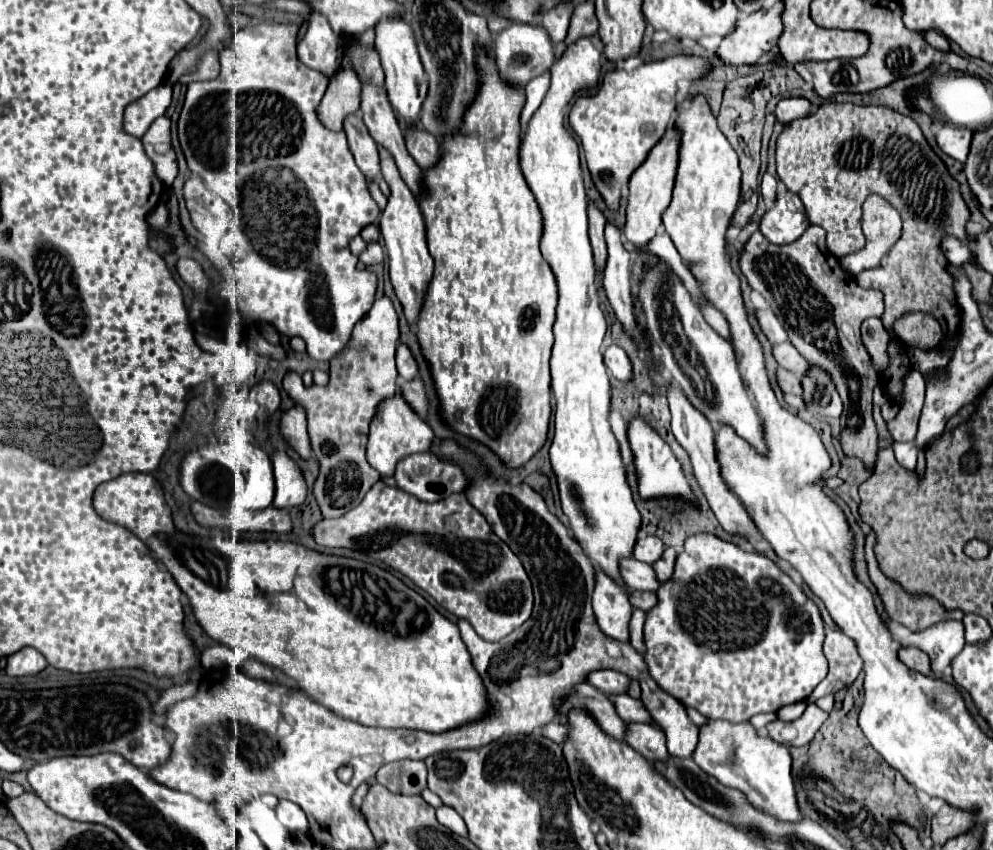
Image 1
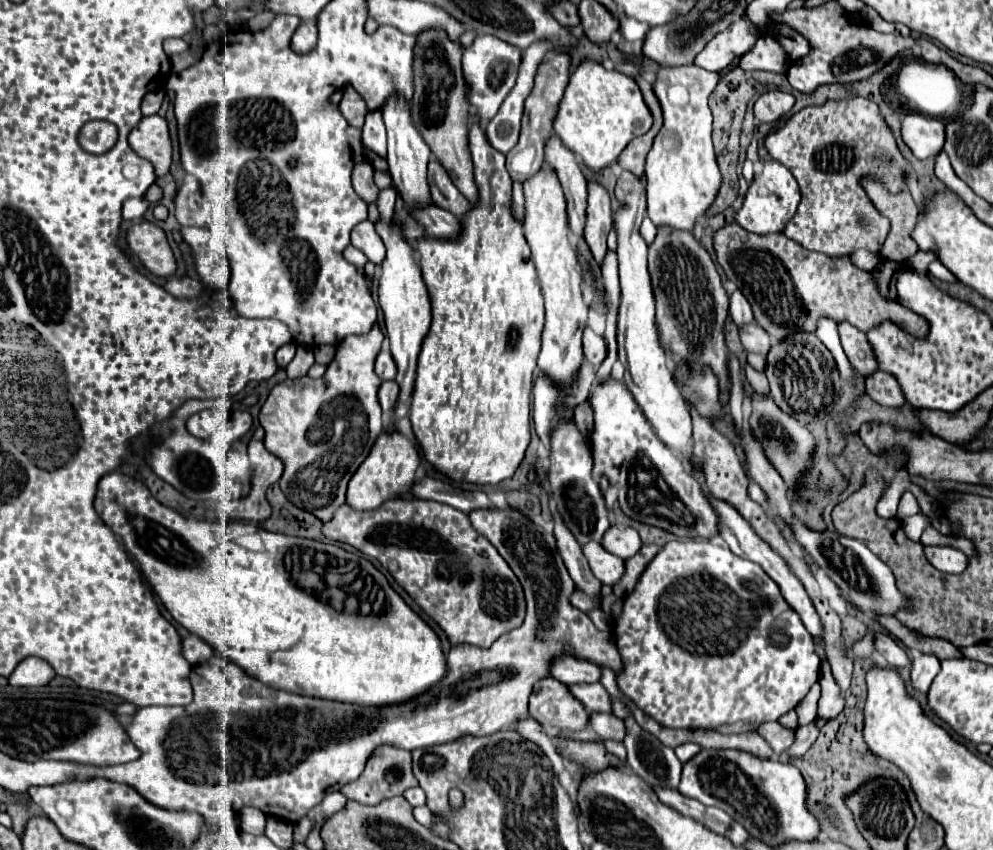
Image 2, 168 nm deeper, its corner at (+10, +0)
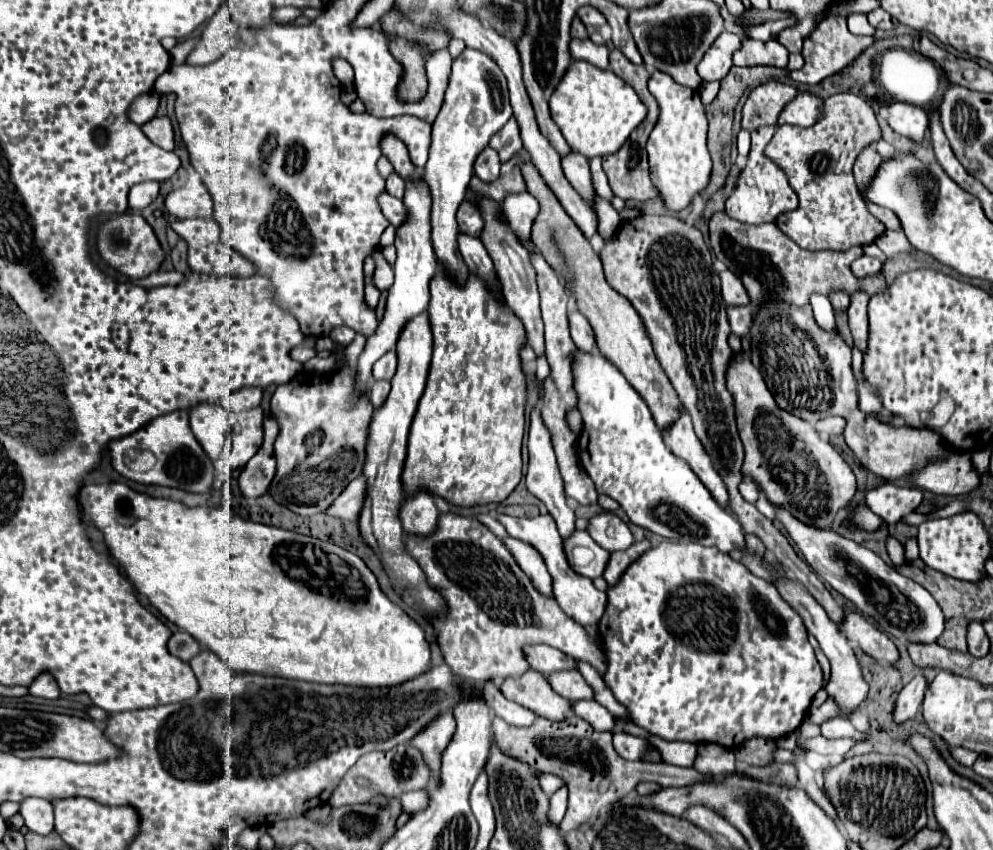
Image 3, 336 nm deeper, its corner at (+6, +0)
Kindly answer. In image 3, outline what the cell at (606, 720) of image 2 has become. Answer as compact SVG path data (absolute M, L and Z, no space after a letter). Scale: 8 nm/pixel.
M595 700L575 702L573 704L573 712L579 718L583 718L585 722L589 722L595 730L609 730L609 732L613 732L617 728L617 718L613 718L613 714L609 714L609 710L605 710Z

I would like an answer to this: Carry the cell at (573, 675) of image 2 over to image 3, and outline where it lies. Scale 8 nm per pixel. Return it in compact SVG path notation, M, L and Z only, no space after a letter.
M537 644L537 646L525 646L525 656L529 660L529 666L541 674L553 674L561 670L577 670L577 662L569 658L567 654L561 654L561 650L553 650L551 646Z

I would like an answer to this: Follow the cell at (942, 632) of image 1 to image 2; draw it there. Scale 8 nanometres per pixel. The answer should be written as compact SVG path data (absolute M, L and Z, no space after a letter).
M923 654L923 656L917 656L913 666L911 666L911 684L913 684L913 690L915 692L921 692L925 694L933 682L933 678L937 676L941 664L935 656L931 654Z

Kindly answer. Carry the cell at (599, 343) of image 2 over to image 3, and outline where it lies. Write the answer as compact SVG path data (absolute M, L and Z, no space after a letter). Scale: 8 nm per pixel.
M577 310L569 312L569 328L571 328L571 338L579 350L583 350L587 354L597 350L597 342L593 338L593 328L589 326L587 318L583 314L579 314Z

